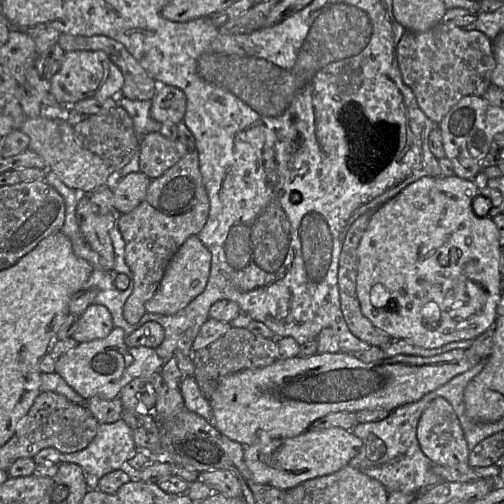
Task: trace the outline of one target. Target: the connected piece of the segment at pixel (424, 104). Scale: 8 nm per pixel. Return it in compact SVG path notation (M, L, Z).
M440 22L431 29L424 32L408 32L406 31L397 44L397 60L404 83L413 91L417 103L423 113L436 124L439 124L449 110L456 105L463 97L466 96L483 96L485 92L492 86L491 76L496 67L496 59L494 57L493 41L480 31L466 31L464 28L457 27L453 22Z

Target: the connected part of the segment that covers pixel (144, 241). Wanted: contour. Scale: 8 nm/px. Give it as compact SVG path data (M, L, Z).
M194 149L160 177L151 180L145 198L135 209L118 216L117 226L125 242L125 262L134 278L133 291L123 308L128 323L138 323L146 313L145 303L158 289L171 258L187 238L201 231L208 212L208 194L202 181L198 153Z

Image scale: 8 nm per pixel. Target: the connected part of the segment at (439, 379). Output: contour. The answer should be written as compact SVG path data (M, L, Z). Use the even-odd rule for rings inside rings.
M453 349L430 357L399 354L369 363L343 351L277 359L266 367L244 369L222 378L208 400L212 409L212 421L209 422L221 434L243 447L257 443L259 440L296 437L308 430L314 421L330 413L358 412L375 408L392 411L407 403L415 402L458 374L469 370L480 359L469 353L467 349Z

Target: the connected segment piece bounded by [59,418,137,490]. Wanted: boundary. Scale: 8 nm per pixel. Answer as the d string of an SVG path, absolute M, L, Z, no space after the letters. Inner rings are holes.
M120 418L114 423L98 424L97 434L89 445L78 452L60 455L60 463L72 463L80 466L83 470L88 490L96 490L98 481L104 475L116 470L128 470L126 461L132 459L137 453L133 439L133 431Z

